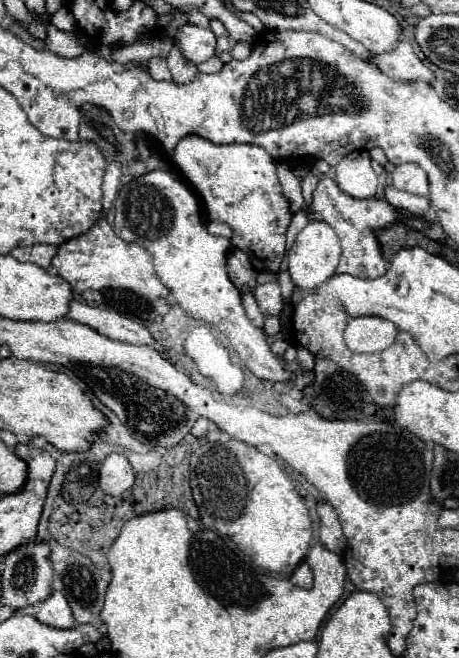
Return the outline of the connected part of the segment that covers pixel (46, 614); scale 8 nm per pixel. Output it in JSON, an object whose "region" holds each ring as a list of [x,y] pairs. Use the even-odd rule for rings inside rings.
{"region":[[[60,591],[52,593],[46,601],[36,605],[34,617],[38,621],[42,621],[44,625],[50,625],[50,627],[56,627],[56,629],[70,629],[70,627],[74,627],[72,611],[70,611],[68,601],[64,599],[64,595]]]}

